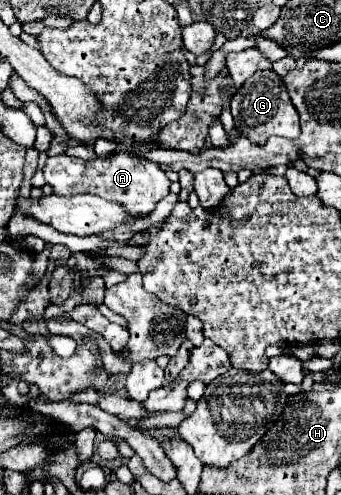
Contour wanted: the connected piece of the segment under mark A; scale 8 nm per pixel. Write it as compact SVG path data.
M114 152L104 160L94 158L88 162L60 154L46 160L44 176L56 196L96 194L100 198L124 204L124 208L136 216L150 214L170 188L170 180L166 178L164 170L158 168L158 164L154 164L152 160L146 160L140 152Z

